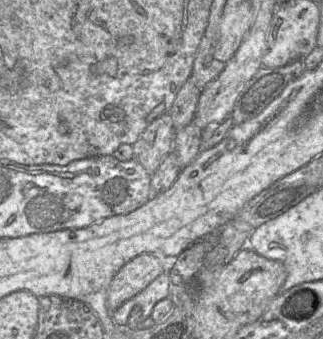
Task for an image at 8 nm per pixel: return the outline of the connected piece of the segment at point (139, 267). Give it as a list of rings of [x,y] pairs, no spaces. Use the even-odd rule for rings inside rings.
[[[143,253],[126,263],[111,281],[107,293],[109,311],[113,312],[141,293],[163,272],[164,269],[158,258],[151,253]]]

